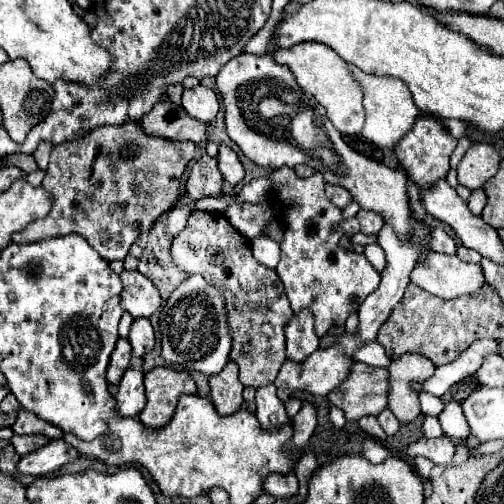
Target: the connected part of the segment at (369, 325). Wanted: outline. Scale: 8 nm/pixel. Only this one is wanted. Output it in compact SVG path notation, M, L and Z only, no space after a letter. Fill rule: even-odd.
M384 226L384 228L378 232L378 244L380 244L380 246L384 248L384 252L386 252L388 268L382 272L382 282L380 282L378 290L372 292L372 294L364 300L364 304L360 306L360 310L358 310L358 318L360 318L360 332L358 332L358 338L352 338L352 336L348 336L348 334L342 334L340 340L338 340L338 342L344 346L344 352L346 352L348 356L352 356L352 352L354 352L354 348L356 348L358 344L370 342L370 340L376 338L376 334L378 334L378 330L380 330L380 324L384 324L384 320L388 320L388 316L392 314L392 306L396 306L396 304L402 300L404 288L406 288L408 282L410 282L412 268L416 266L416 248L404 244L404 242L394 234L394 230L392 230L390 226Z

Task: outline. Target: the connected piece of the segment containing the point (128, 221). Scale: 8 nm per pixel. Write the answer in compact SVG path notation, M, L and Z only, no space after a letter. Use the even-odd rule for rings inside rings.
M128 122L120 128L96 128L88 136L64 142L54 146L50 154L50 164L46 170L46 178L42 180L42 188L50 194L52 210L46 218L34 220L22 232L12 236L14 244L32 244L46 238L80 234L88 240L88 244L104 258L104 260L124 260L128 248L136 242L136 238L150 230L152 224L172 210L178 202L178 188L182 182L182 174L188 162L194 158L196 146L192 142L176 142L162 136L148 136L140 124Z

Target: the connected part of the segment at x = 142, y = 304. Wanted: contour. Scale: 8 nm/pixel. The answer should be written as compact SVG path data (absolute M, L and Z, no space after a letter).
M124 270L120 274L124 290L122 290L122 308L132 318L152 318L160 310L160 292L156 292L156 286L146 278L140 276L138 270L128 272Z

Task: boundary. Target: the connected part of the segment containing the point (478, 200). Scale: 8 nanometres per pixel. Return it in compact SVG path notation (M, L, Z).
M480 188L480 190L472 192L470 202L468 202L468 208L470 208L470 210L476 214L476 216L482 216L482 210L484 210L486 202L488 202L488 196L486 196L486 192Z

